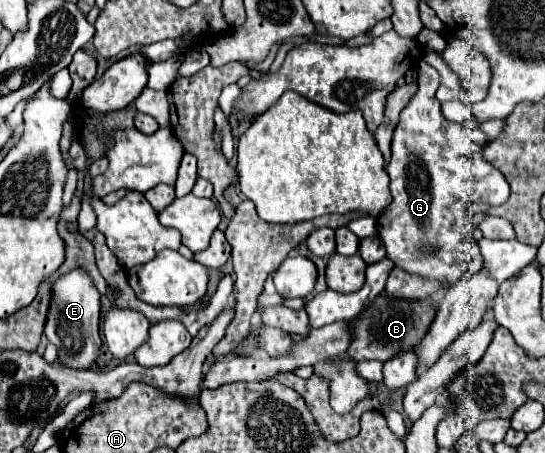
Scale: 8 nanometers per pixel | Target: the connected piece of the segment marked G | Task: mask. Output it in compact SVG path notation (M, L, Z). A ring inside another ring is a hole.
M420 61L418 91L402 109L400 121L394 129L392 157L390 157L390 163L386 165L386 171L390 175L390 193L394 201L386 209L386 213L382 213L378 219L378 235L384 241L388 257L398 267L410 273L420 273L422 277L428 277L428 279L438 279L444 283L444 287L448 287L470 271L470 259L472 259L472 273L482 269L482 255L478 249L478 241L470 233L466 207L472 201L486 201L490 207L502 205L508 199L510 187L504 175L484 159L482 145L476 145L468 137L466 127L460 123L452 123L442 115L440 101L434 97L438 87L440 87L438 71L430 67L426 61ZM424 243L436 245L438 249L432 253L420 253Z

